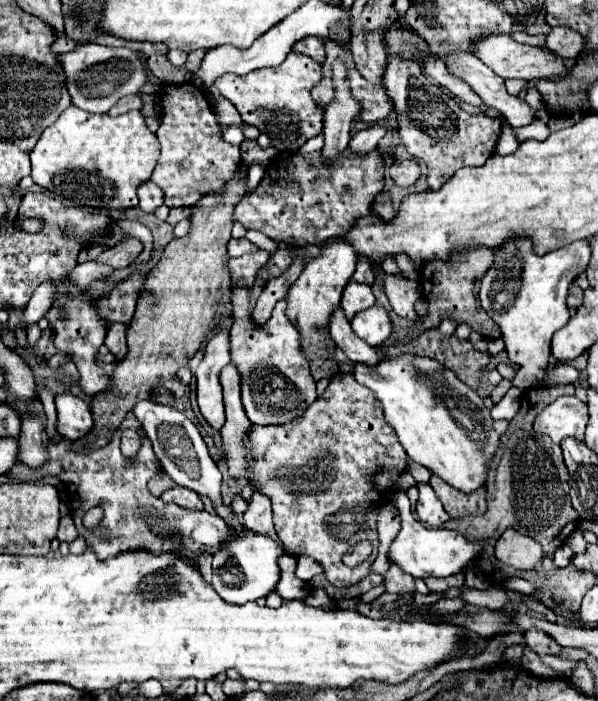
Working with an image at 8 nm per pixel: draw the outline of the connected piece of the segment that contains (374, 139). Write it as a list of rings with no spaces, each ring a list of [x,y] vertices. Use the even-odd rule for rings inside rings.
[[[370,126],[370,128],[364,128],[360,132],[356,132],[352,138],[350,138],[350,144],[348,144],[348,150],[354,152],[354,154],[370,154],[372,150],[376,150],[380,138],[384,136],[384,128],[380,126]]]

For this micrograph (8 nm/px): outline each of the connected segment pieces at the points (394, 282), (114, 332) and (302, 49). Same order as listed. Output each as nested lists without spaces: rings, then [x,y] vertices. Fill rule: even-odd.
[[[386,274],[384,276],[384,292],[390,300],[392,310],[398,316],[408,318],[412,322],[420,320],[420,316],[414,310],[414,302],[422,296],[420,284],[416,280],[406,280],[406,278],[396,276],[396,274]]]
[[[114,322],[108,326],[108,334],[106,334],[106,346],[110,348],[110,352],[116,358],[122,358],[122,354],[126,354],[126,324]]]
[[[306,36],[306,38],[298,40],[292,50],[310,56],[310,58],[314,58],[316,62],[324,62],[324,56],[326,56],[326,54],[324,54],[324,42],[322,42],[318,36]]]

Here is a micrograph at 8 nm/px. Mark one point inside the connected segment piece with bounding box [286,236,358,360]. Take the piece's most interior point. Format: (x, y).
(318, 289)

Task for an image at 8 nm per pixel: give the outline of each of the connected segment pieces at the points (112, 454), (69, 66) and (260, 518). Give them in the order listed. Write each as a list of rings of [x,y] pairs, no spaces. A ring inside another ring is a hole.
[[[132,412],[126,414],[126,418],[120,422],[120,426],[114,430],[110,444],[90,452],[80,454],[72,450],[70,440],[60,440],[48,444],[48,456],[50,460],[38,470],[40,476],[58,476],[70,490],[70,510],[72,518],[76,522],[78,534],[86,538],[86,542],[96,540],[96,532],[82,532],[82,516],[92,506],[104,508],[104,522],[108,534],[114,534],[118,542],[122,542],[122,548],[132,546],[144,546],[154,552],[166,552],[166,550],[180,550],[182,558],[196,562],[202,550],[218,550],[218,546],[228,538],[230,528],[228,524],[214,514],[214,522],[210,522],[210,514],[206,510],[186,510],[176,504],[166,504],[160,498],[154,498],[146,482],[160,470],[160,462],[152,452],[152,444],[142,432],[142,426],[134,418]],[[122,430],[136,430],[140,434],[140,450],[134,458],[126,458],[120,452],[120,434]]]
[[[80,44],[72,52],[58,54],[62,72],[66,74],[66,88],[72,104],[96,114],[106,114],[122,96],[138,94],[148,82],[148,68],[130,48],[108,48],[100,44]]]
[[[252,484],[252,498],[248,502],[248,510],[242,514],[244,526],[248,526],[254,532],[266,532],[276,538],[274,524],[272,524],[272,508],[270,508],[270,498],[264,496],[256,484]]]

